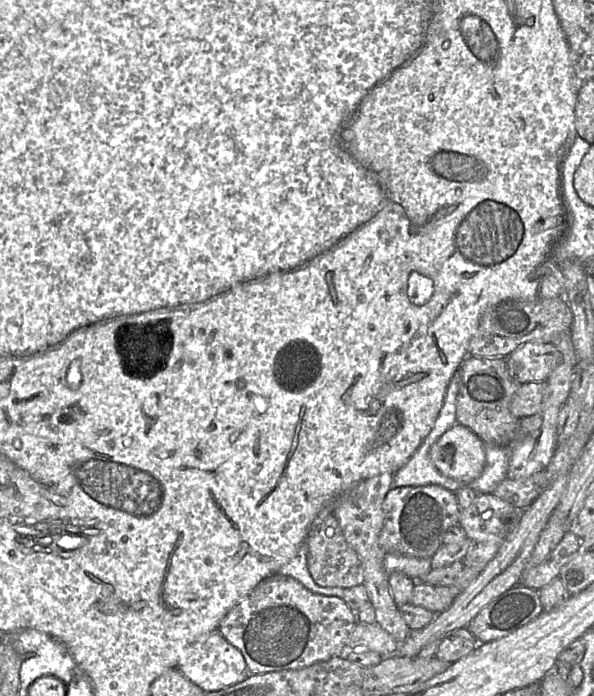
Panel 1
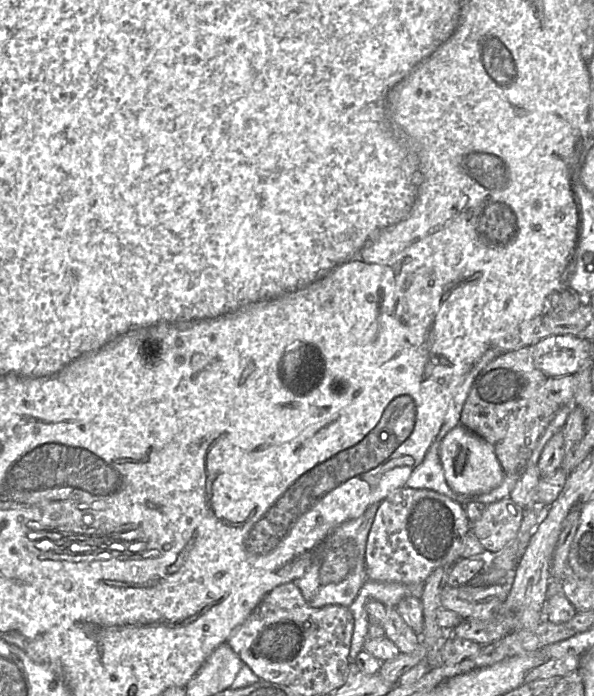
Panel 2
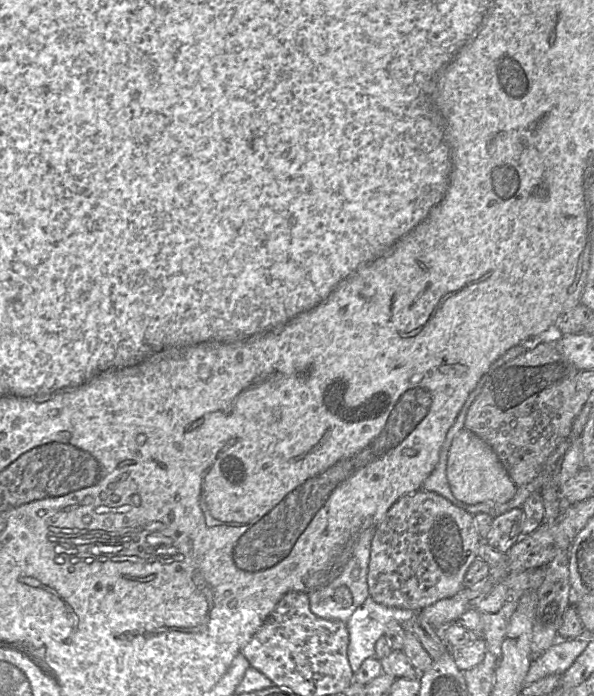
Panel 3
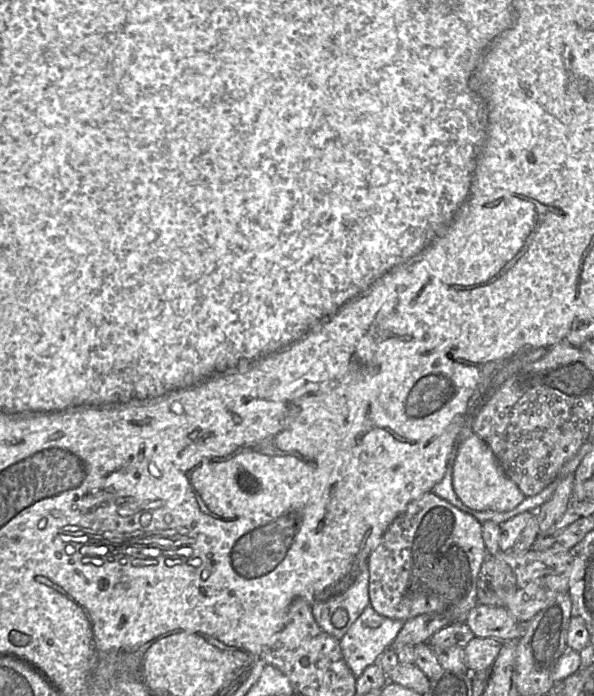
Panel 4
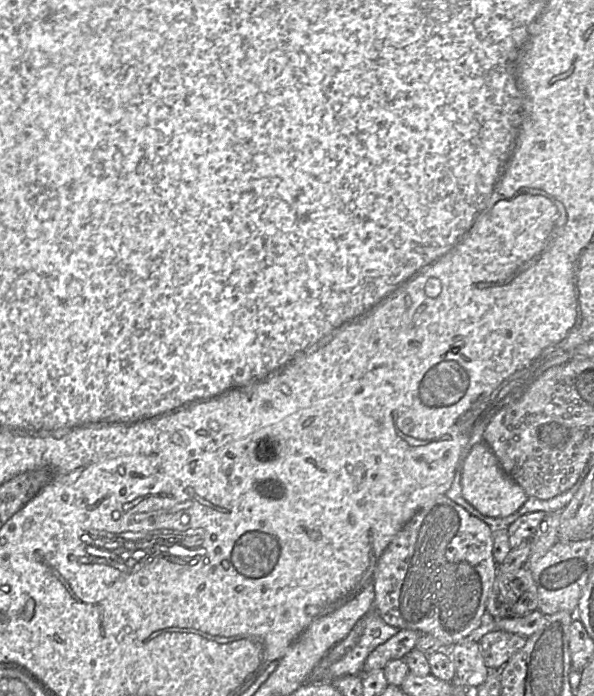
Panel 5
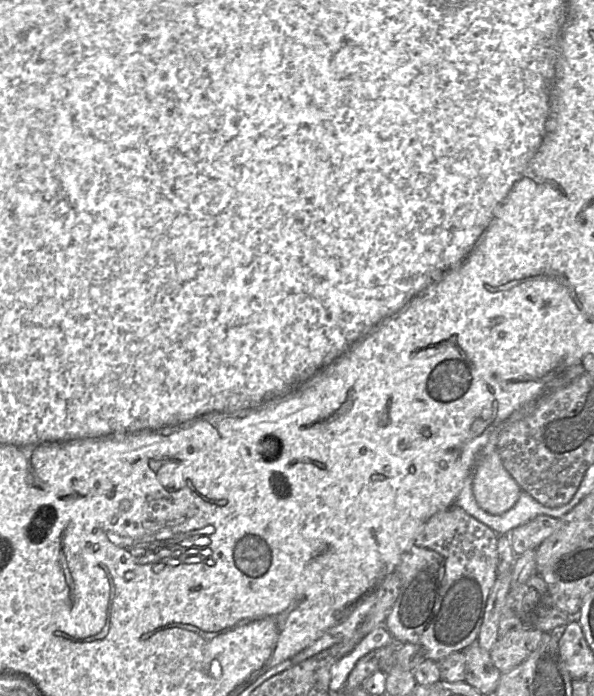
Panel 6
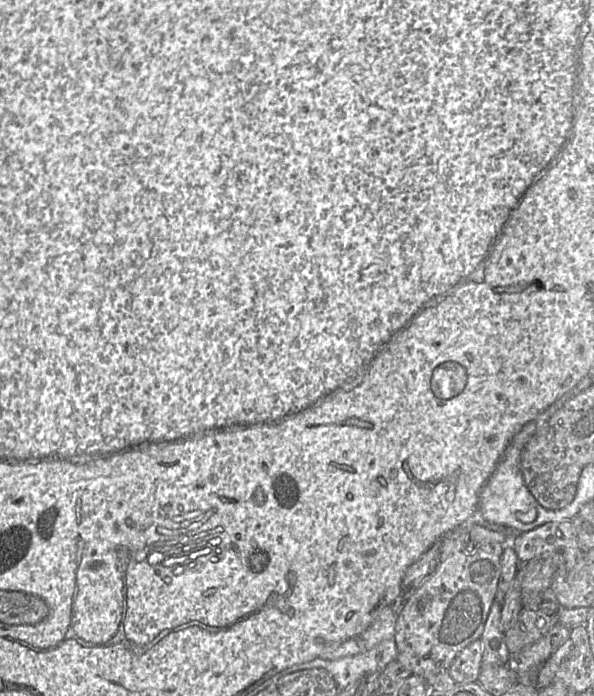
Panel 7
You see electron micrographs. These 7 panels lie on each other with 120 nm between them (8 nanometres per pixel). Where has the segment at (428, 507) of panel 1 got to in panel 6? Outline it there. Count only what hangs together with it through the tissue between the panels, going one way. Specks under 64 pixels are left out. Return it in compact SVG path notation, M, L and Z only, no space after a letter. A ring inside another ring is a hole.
M451 505L421 527L411 547L403 554L396 571L401 580L399 595L385 620L385 626L399 644L414 643L425 650L425 658L435 662L462 651L477 641L487 600L497 578L498 534L487 525Z

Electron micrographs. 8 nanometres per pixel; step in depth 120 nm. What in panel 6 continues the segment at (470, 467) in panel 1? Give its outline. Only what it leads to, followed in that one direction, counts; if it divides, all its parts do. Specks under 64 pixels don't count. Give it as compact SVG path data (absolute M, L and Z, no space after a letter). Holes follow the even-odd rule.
M497 451L480 453L477 457L472 490L479 507L492 515L511 509L522 491L503 466Z

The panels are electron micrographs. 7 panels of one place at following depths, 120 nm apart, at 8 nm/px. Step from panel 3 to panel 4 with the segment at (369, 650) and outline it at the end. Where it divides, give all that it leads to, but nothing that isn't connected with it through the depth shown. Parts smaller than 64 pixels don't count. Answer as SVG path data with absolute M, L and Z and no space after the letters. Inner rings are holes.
M368 604L340 639L343 658L356 677L375 662L396 638L405 621L380 615Z

